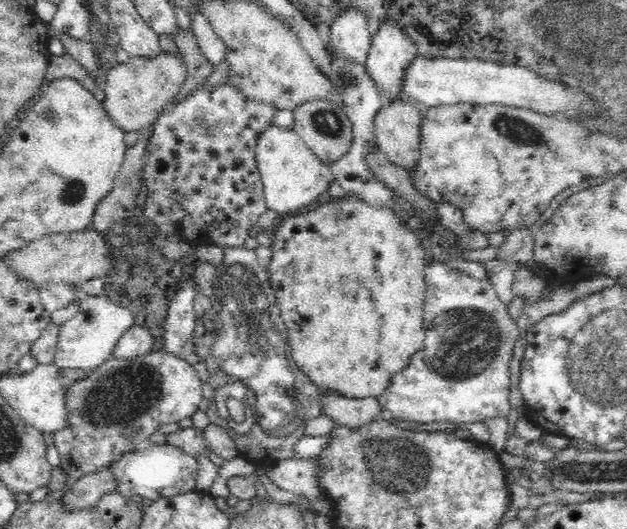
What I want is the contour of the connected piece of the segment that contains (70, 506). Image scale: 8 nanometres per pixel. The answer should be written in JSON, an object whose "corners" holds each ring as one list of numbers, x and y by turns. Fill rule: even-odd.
{"corners":[[108,469,76,478,60,496,60,506,64,512,79,512,94,507,101,496,114,491,116,482]]}

